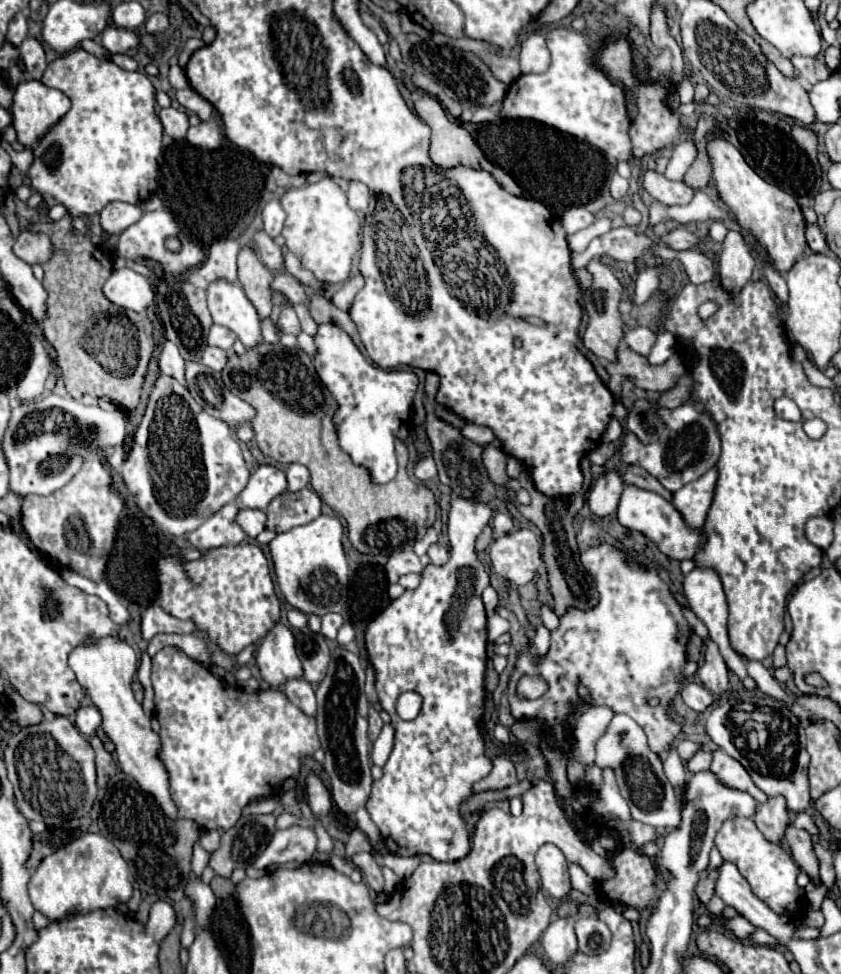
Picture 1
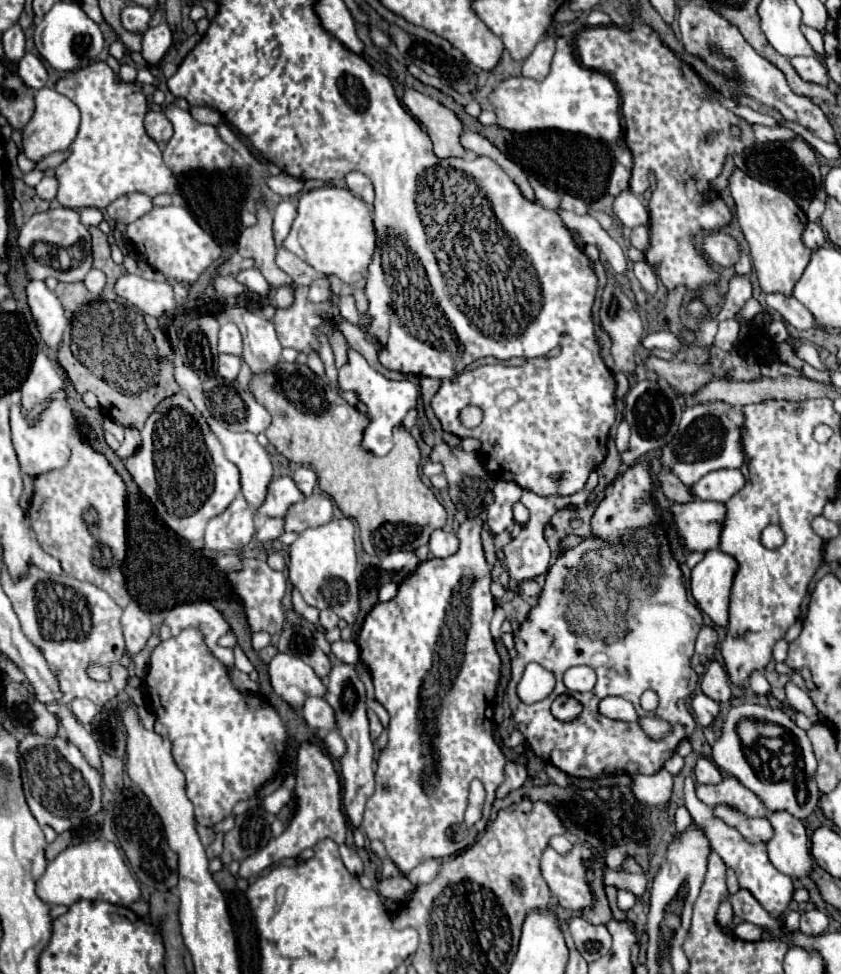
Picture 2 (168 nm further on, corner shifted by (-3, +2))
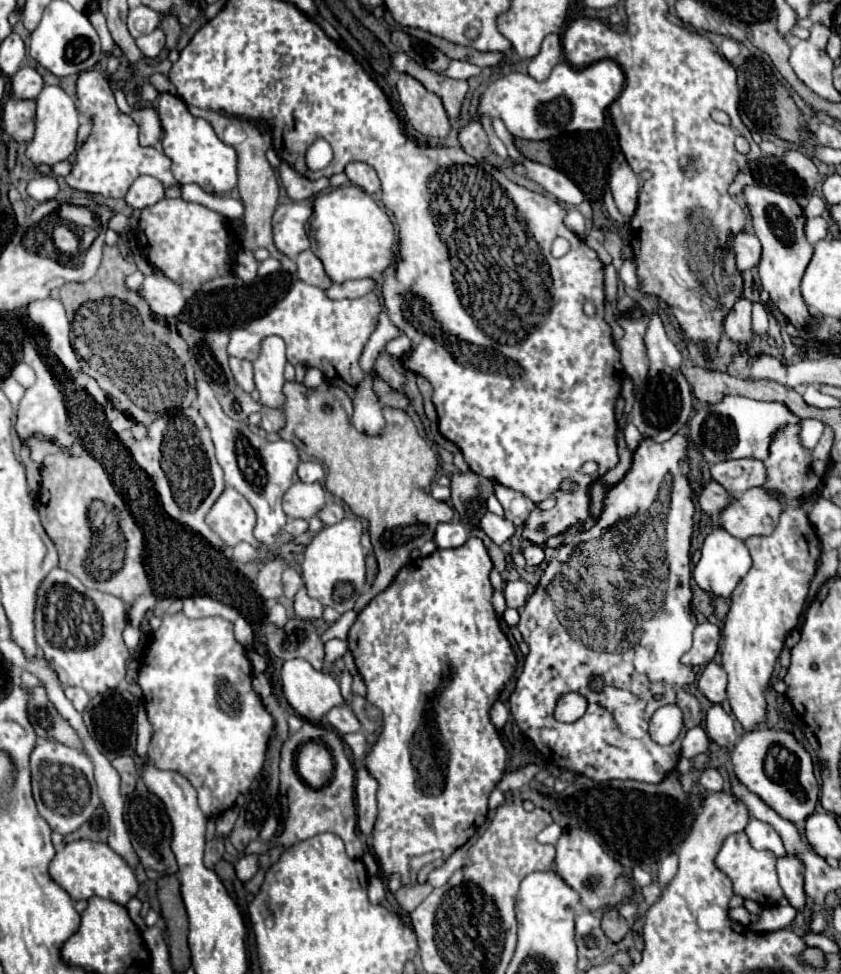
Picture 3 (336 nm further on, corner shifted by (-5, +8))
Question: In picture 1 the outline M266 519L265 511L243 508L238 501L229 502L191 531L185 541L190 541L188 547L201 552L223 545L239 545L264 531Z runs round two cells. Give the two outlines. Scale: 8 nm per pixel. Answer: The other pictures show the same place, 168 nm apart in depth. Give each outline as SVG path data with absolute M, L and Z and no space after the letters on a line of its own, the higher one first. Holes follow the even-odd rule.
M238 501L223 505L216 511L216 514L212 514L195 531L191 531L185 537L185 541L190 541L187 543L188 547L205 552L223 545L244 543L247 535L237 523L237 514L240 508Z
M241 507L237 514L237 523L247 535L248 540L253 540L260 532L264 531L266 512Z

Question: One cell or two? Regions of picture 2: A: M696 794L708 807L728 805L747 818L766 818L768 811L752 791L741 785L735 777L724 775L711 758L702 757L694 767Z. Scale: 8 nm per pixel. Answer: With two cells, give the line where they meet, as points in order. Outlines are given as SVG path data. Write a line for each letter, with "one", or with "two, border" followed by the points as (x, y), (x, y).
A: two, border (724, 775), (716, 784), (696, 784)

